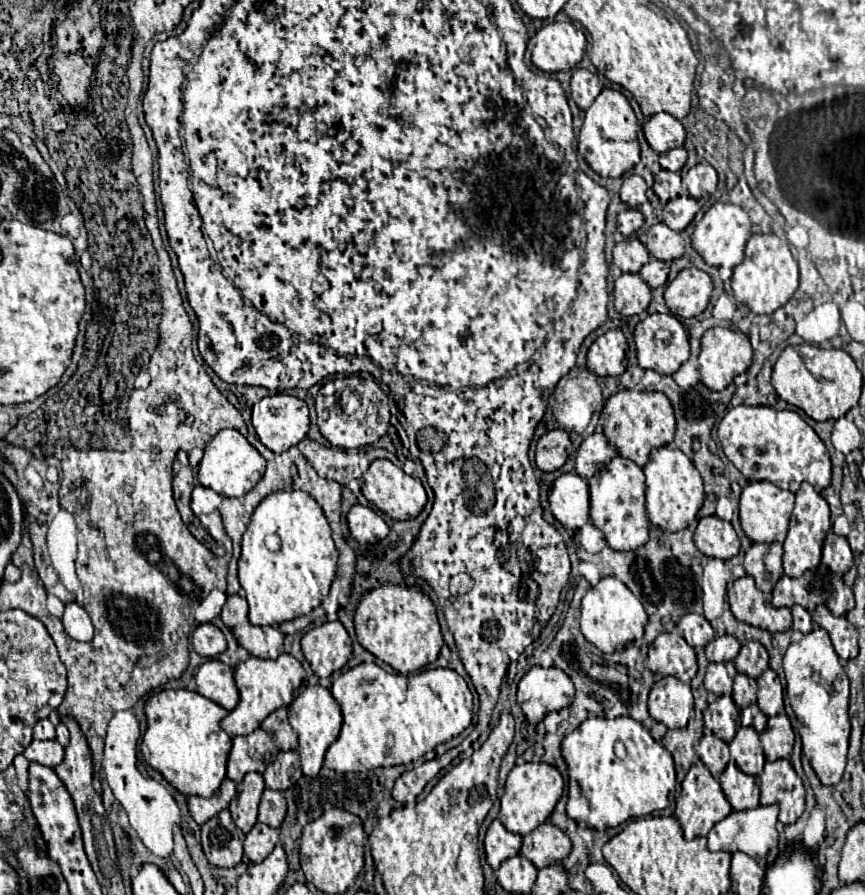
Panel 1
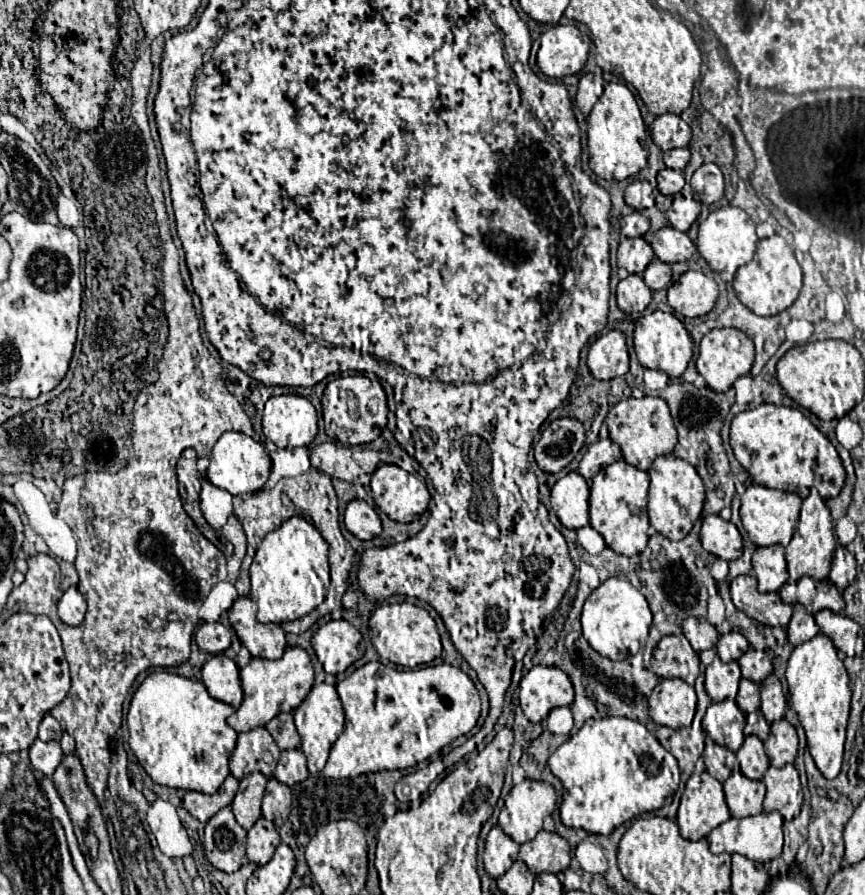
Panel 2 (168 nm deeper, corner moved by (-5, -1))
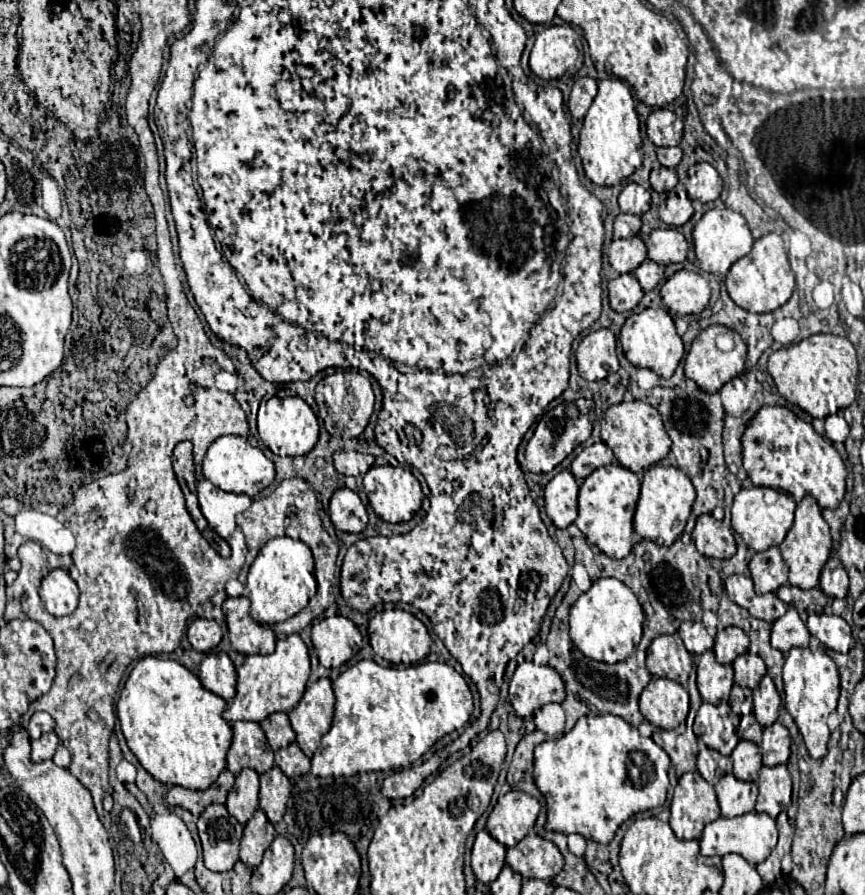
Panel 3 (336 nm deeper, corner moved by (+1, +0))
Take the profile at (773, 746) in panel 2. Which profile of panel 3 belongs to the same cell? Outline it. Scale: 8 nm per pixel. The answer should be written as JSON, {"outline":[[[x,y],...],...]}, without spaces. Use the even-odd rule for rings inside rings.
{"outline":[[[779,721],[773,723],[773,725],[769,725],[769,727],[765,727],[763,743],[761,743],[763,765],[775,767],[775,765],[787,763],[787,759],[789,759],[789,747],[791,747],[789,731]]]}

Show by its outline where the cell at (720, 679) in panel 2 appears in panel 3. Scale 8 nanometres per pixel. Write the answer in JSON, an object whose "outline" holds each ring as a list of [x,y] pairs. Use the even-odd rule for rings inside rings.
{"outline":[[[705,651],[697,665],[697,687],[707,703],[727,701],[733,687],[733,667],[715,661],[713,651]]]}

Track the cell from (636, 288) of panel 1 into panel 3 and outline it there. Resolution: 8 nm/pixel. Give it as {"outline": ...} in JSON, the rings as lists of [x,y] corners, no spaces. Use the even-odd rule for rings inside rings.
{"outline":[[[633,273],[619,275],[617,279],[609,281],[607,287],[609,287],[611,309],[619,311],[619,313],[633,311],[643,297],[643,289],[641,289],[637,277],[633,277]]]}

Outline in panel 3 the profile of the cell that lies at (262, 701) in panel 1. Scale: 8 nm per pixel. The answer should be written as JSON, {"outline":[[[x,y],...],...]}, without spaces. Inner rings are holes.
{"outline":[[[289,635],[287,639],[277,641],[277,649],[271,655],[247,655],[245,663],[237,669],[237,695],[229,709],[223,713],[223,719],[227,719],[227,723],[259,723],[271,713],[289,713],[303,697],[309,671],[309,651],[299,635]]]}

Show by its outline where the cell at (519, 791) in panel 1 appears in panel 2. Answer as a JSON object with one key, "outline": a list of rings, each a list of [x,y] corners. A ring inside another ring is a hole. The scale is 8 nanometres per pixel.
{"outline":[[[523,780],[521,784],[515,784],[509,796],[505,798],[505,806],[499,814],[499,826],[501,830],[515,840],[517,844],[529,842],[535,838],[535,834],[543,828],[543,820],[555,810],[555,790],[547,782],[531,782]]]}

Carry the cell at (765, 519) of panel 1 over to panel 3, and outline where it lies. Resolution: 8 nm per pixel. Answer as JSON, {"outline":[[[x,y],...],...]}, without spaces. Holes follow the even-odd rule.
{"outline":[[[771,487],[741,489],[733,501],[733,531],[755,551],[765,551],[773,545],[781,545],[794,521],[795,501],[789,493]]]}

